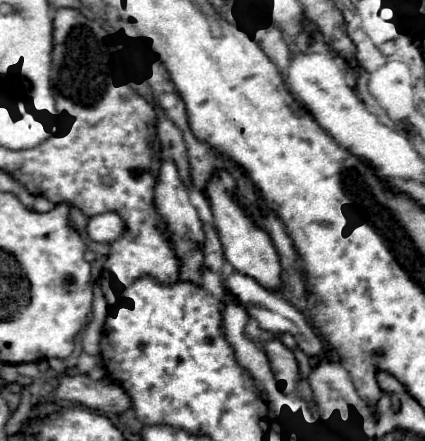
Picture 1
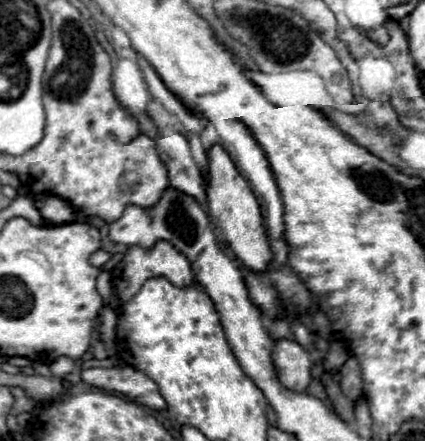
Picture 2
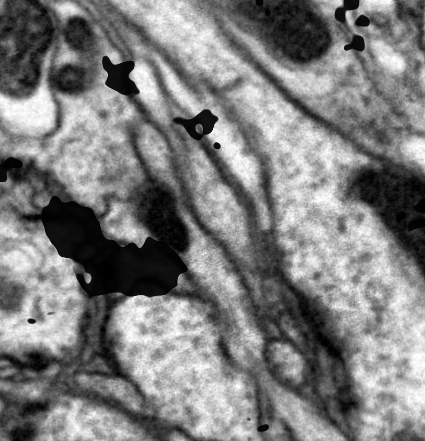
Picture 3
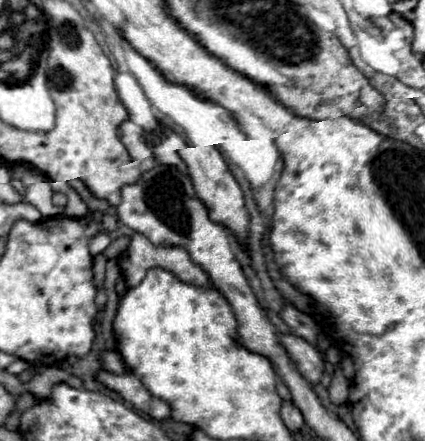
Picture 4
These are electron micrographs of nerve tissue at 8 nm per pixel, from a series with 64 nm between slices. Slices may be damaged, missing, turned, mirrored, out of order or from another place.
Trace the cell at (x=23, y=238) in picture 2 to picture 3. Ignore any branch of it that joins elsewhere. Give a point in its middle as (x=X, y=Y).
(x=26, y=303)

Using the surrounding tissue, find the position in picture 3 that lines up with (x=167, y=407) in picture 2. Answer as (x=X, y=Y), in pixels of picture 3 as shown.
(x=146, y=412)

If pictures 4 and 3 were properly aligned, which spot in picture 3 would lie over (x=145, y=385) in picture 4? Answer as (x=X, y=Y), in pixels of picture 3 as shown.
(x=138, y=386)

